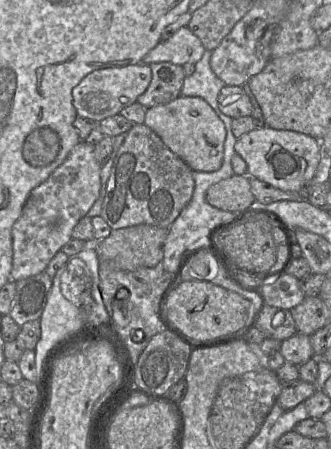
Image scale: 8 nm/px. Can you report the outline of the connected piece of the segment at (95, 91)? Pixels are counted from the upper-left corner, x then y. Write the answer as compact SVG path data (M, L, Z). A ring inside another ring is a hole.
M144 63L99 69L89 73L72 90L72 102L77 116L100 122L119 114L123 108L135 103L138 96L145 92L151 77L151 68Z

